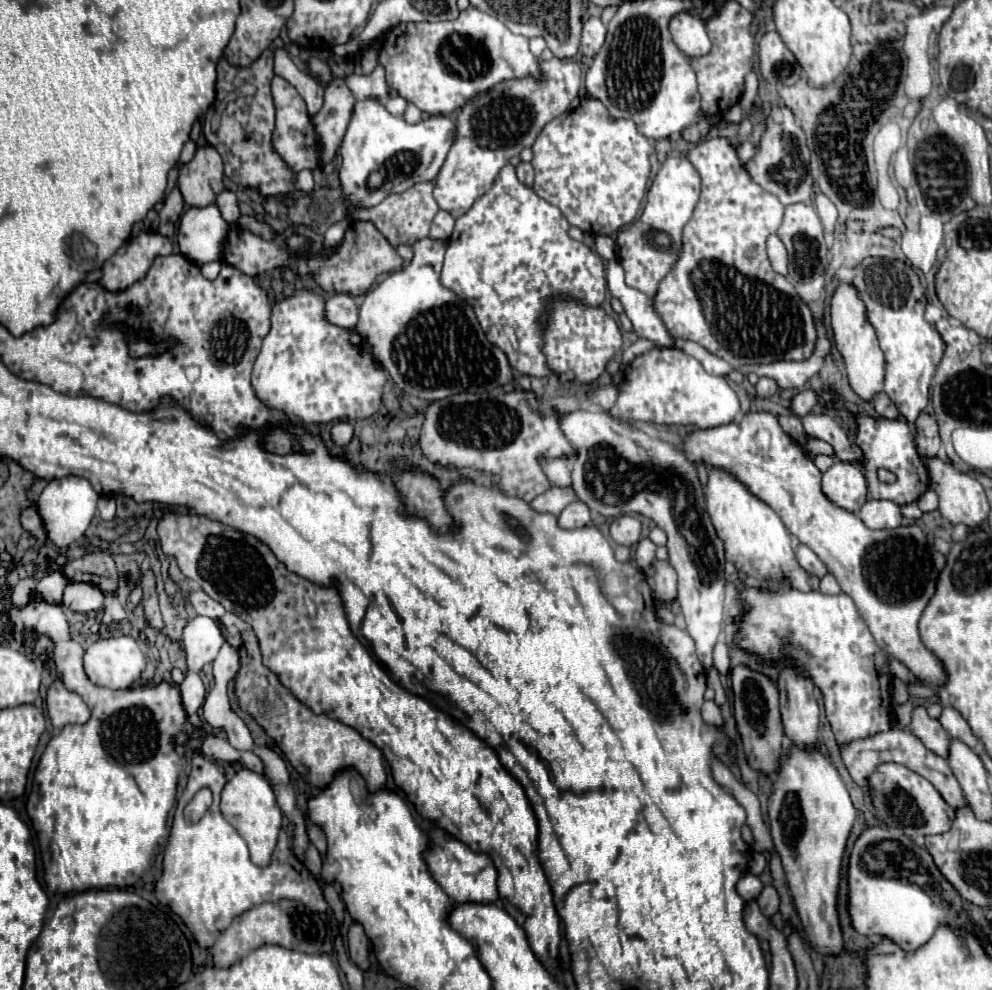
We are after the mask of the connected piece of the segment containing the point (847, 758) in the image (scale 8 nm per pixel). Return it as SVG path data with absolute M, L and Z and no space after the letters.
M890 729L886 733L876 733L876 735L870 735L866 739L858 739L858 741L852 741L850 745L842 747L842 759L844 759L844 765L848 769L848 773L852 775L852 779L858 783L858 787L862 789L864 793L864 801L866 805L872 809L872 803L870 803L870 795L872 795L872 787L870 787L870 775L874 773L874 769L882 763L900 763L900 765L906 765L910 767L914 773L926 777L928 781L934 781L934 787L938 789L938 793L942 795L942 799L952 807L952 809L962 809L966 807L966 799L964 799L964 793L952 773L952 769L948 767L948 763L942 759L942 757L936 757L932 751L924 749L922 741L916 739L912 733L906 733L902 729Z

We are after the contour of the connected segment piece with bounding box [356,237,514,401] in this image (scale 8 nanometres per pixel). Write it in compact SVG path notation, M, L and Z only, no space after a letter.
M426 237L422 241L416 241L412 245L412 251L414 257L410 265L396 273L390 273L380 285L376 285L364 295L364 303L360 305L360 321L356 325L356 331L368 341L376 361L384 365L384 369L392 375L394 383L406 395L426 401L446 399L456 393L492 391L494 387L504 387L512 383L514 373L508 363L508 357L486 339L472 305L440 283L446 241Z

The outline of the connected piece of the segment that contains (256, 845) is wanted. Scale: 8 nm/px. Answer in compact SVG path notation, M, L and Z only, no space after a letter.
M242 769L238 771L224 787L222 791L222 815L228 819L228 823L242 835L242 839L248 843L250 859L258 867L266 867L272 861L272 853L276 849L278 833L282 829L282 809L278 807L276 795L270 787L270 783L260 777L254 771Z

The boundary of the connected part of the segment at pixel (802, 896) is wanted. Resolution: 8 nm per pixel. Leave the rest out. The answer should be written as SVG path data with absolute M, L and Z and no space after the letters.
M790 745L790 755L780 761L776 783L768 799L768 819L774 847L786 871L798 917L804 931L820 953L840 953L842 933L836 915L836 893L840 883L840 865L846 839L854 825L856 809L848 789L832 763L830 755L820 747L802 749Z

